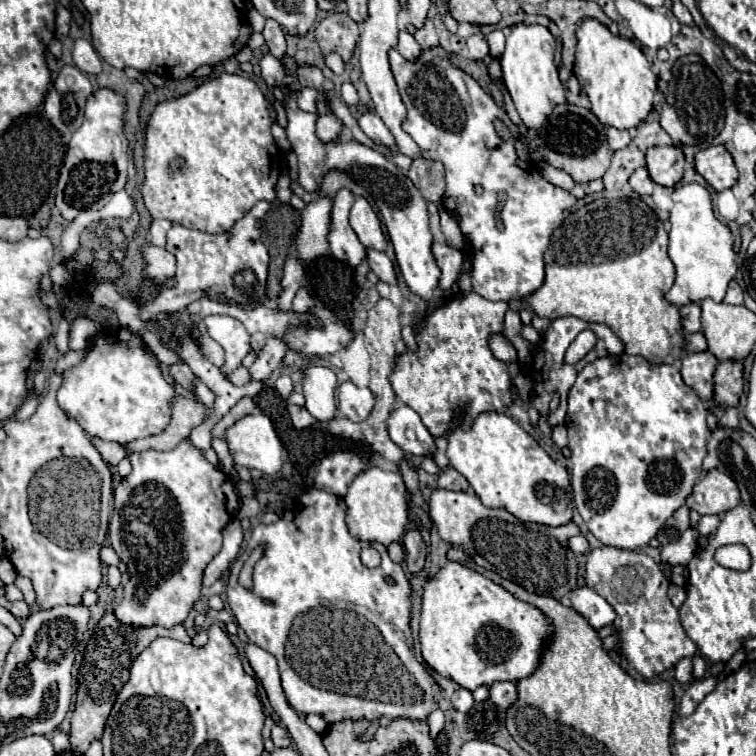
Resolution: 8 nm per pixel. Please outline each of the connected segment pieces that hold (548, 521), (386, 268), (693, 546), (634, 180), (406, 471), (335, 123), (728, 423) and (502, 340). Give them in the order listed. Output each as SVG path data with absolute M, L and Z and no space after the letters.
M481 414L469 428L457 428L449 436L447 458L451 466L463 474L475 494L487 508L505 508L509 514L525 522L545 524L545 526L565 526L573 520L573 498L569 490L569 472L565 466L555 464L555 460L507 414Z
M367 250L367 262L369 262L371 270L377 274L377 278L379 278L381 282L387 282L387 284L391 284L391 286L397 286L397 276L395 276L393 262L385 256L385 252Z
M689 528L677 542L661 548L661 562L669 566L687 566L697 552L697 530Z
M637 168L637 172L633 172L633 176L629 178L629 184L637 194L651 194L655 186L655 182L647 174L647 168Z
M403 462L403 464L401 464L401 476L403 476L403 480L405 480L407 490L409 490L409 492L413 492L413 490L417 488L417 472L415 472L407 462Z
M327 102L319 104L319 120L317 120L317 136L323 142L329 142L333 138L337 138L343 130L341 120L331 112L331 108L327 106Z
M727 408L719 420L719 424L725 428L725 430L737 430L739 428L739 422L737 422L737 410L735 408Z
M497 334L497 336L491 336L489 338L489 348L493 352L493 356L505 364L513 364L517 362L517 352L515 348L511 346L511 342L503 336L503 334Z

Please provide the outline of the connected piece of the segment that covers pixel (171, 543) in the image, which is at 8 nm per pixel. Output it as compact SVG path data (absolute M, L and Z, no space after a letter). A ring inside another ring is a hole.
M183 440L169 452L133 452L129 456L133 472L123 478L115 488L115 508L109 520L109 540L113 550L129 568L129 582L125 584L125 596L115 608L115 616L121 624L131 628L163 626L173 628L183 624L189 610L201 596L201 576L205 566L221 550L221 532L235 516L239 498L233 488L233 480L209 464L197 448ZM129 532L141 532L141 542L125 542Z

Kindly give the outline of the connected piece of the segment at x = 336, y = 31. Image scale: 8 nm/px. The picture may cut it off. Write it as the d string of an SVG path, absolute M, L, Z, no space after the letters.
M347 12L329 14L315 28L315 40L321 46L321 52L325 56L337 52L343 58L343 62L351 60L357 38L359 38L359 24Z

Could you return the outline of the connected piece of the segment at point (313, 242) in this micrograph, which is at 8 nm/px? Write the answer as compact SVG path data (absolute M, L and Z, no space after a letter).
M315 198L313 202L307 204L303 212L301 230L295 242L295 252L303 264L327 252L327 230L331 222L329 214L331 214L329 198Z

